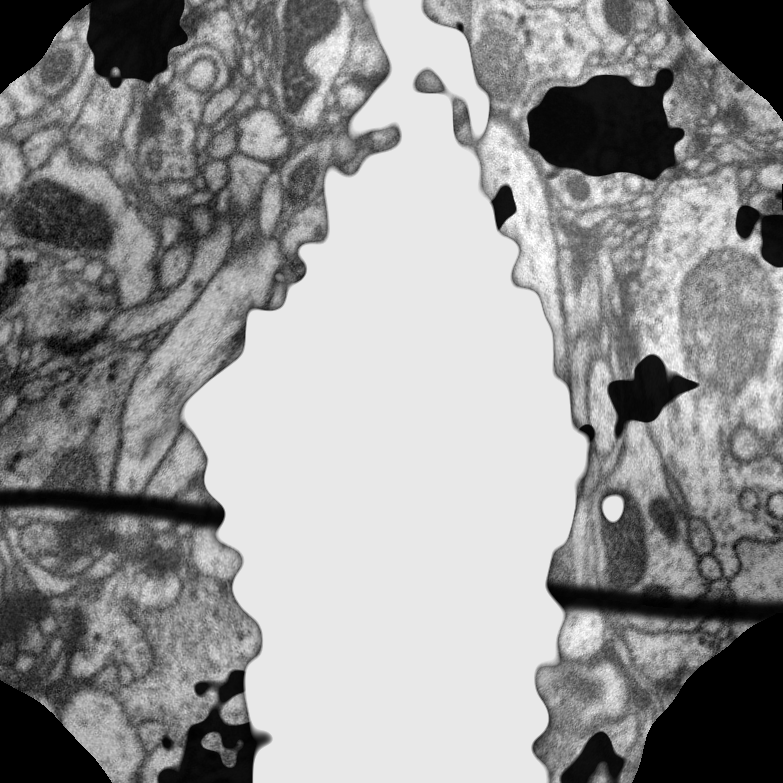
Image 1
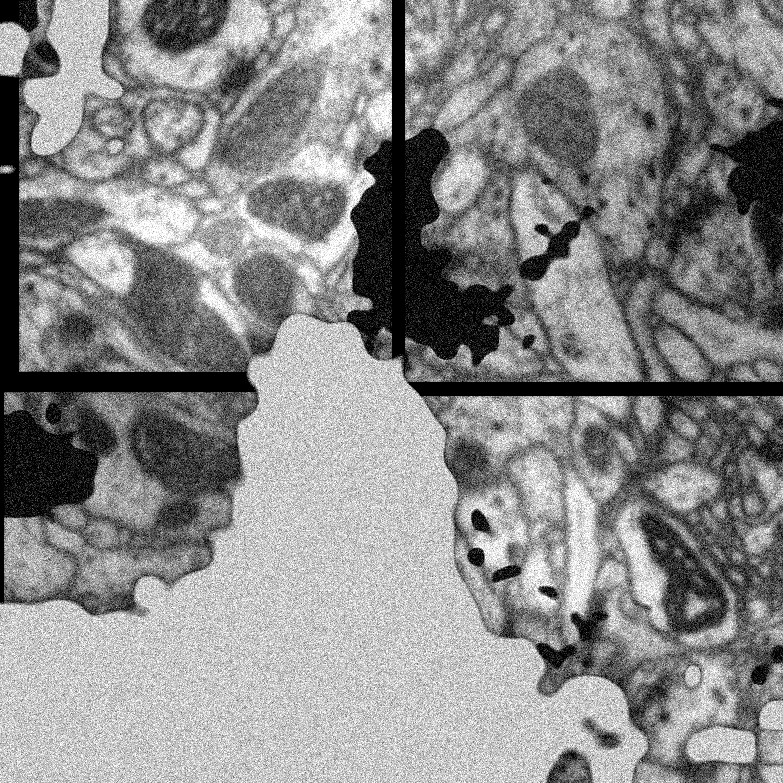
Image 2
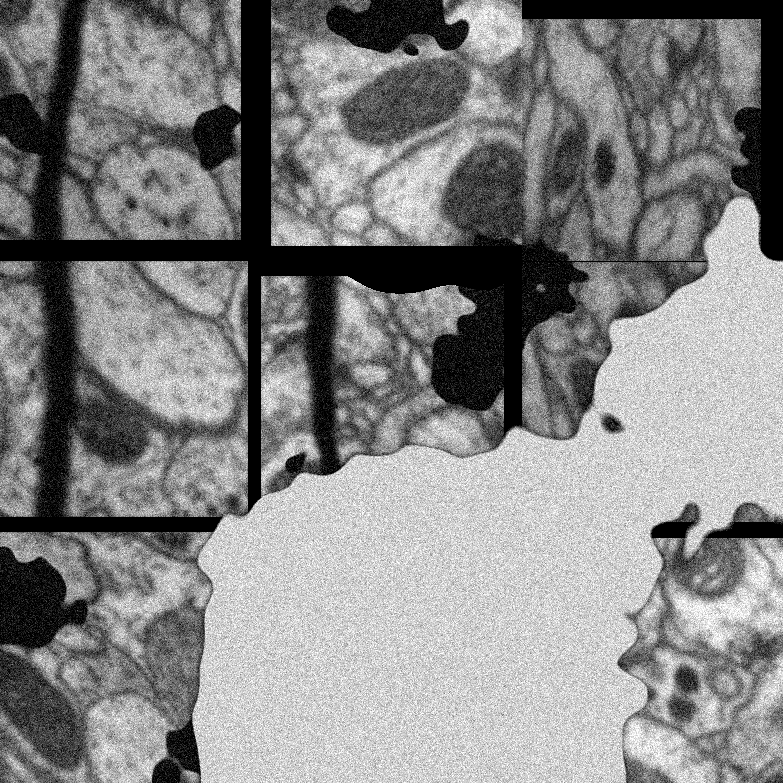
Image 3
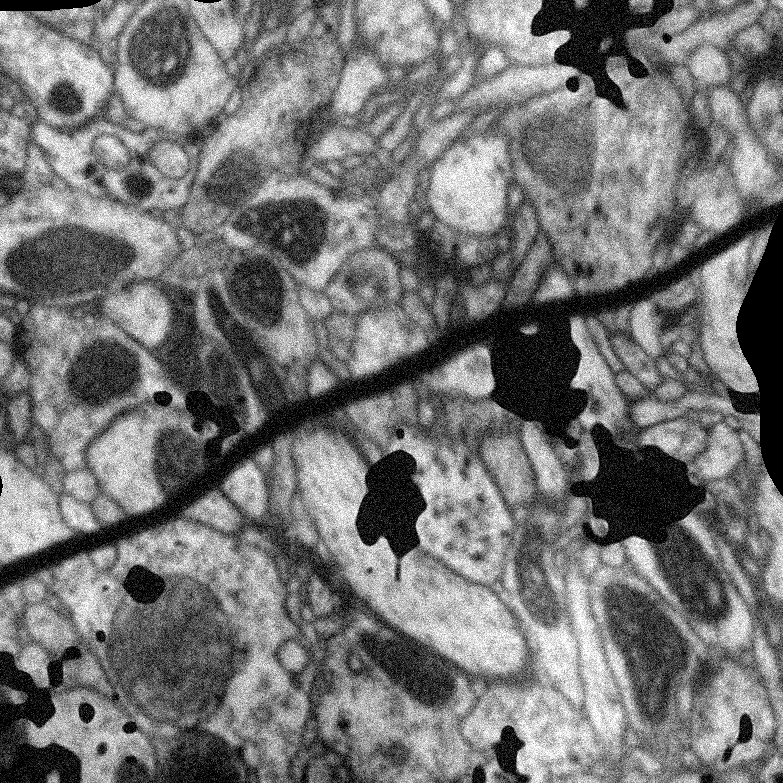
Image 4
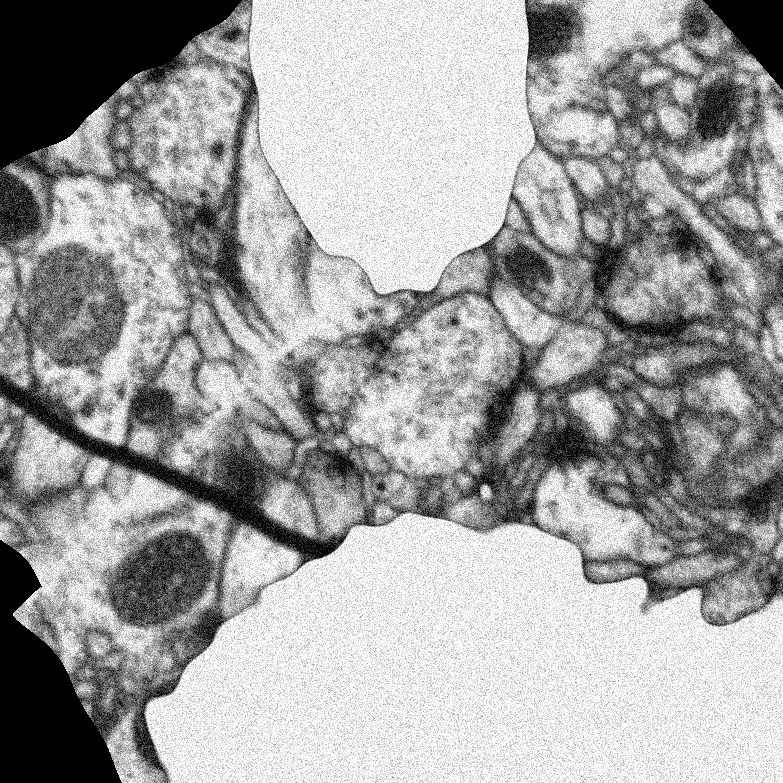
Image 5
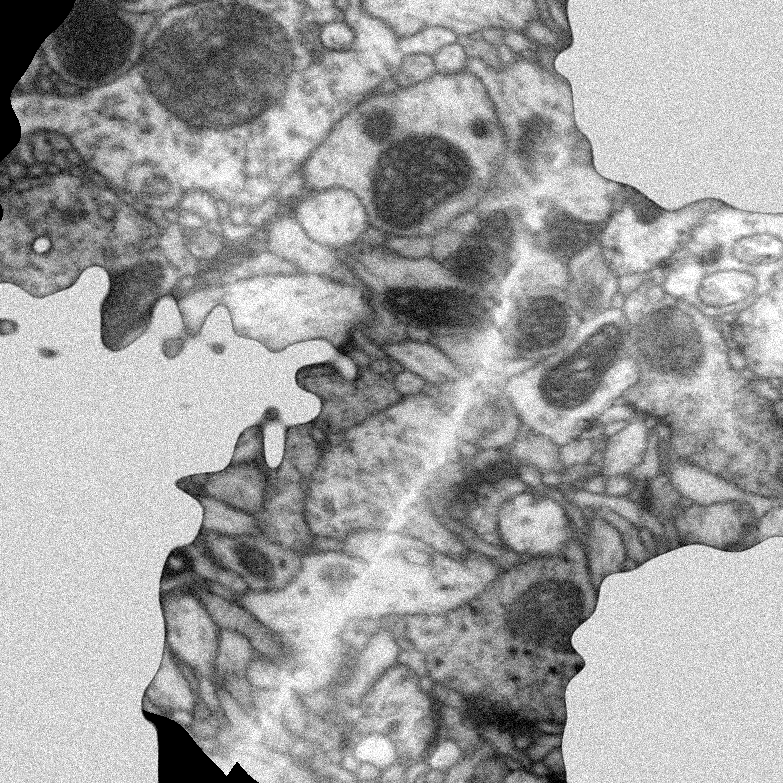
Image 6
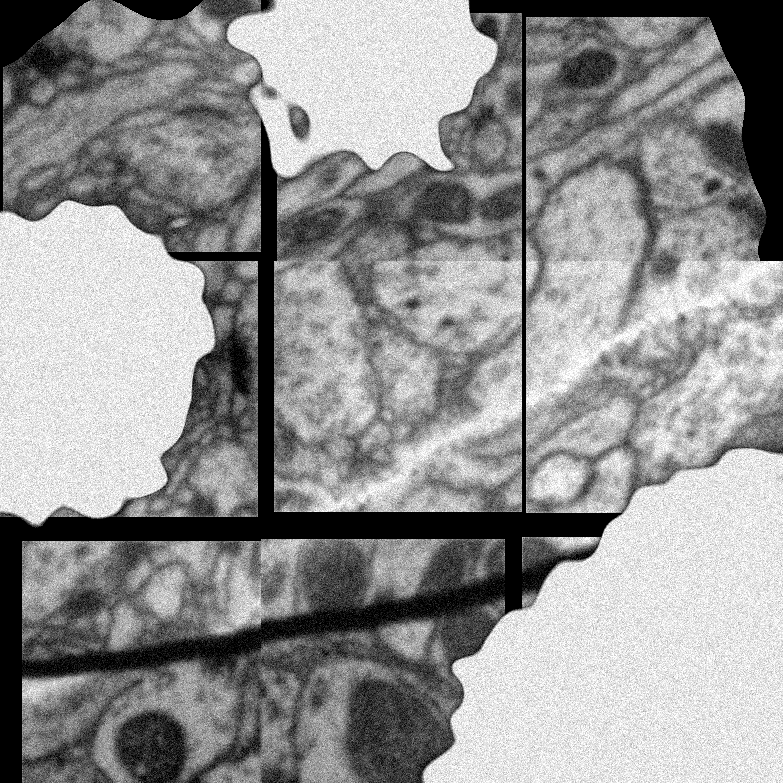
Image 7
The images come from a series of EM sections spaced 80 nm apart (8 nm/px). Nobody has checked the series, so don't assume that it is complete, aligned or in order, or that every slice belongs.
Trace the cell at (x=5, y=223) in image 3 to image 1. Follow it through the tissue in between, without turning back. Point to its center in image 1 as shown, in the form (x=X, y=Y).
(x=603, y=400)

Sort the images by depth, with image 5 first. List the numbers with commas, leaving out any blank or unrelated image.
5, 7, 3, 4, 6, 2, 1

